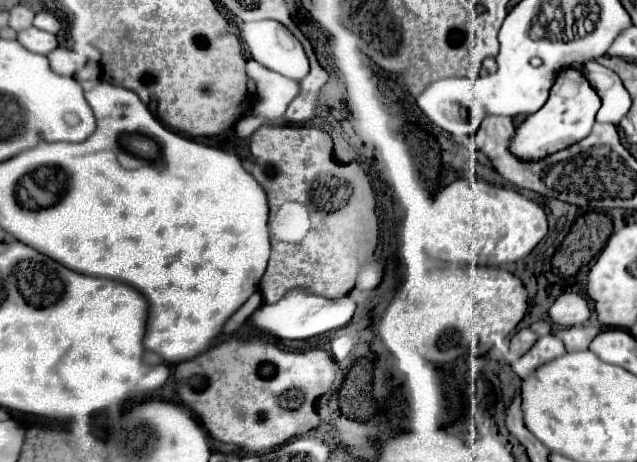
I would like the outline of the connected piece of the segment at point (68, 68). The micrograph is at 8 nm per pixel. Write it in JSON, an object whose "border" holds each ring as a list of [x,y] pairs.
{"border":[[[56,48],[48,54],[50,68],[60,76],[74,76],[82,68],[82,58],[68,48]]]}

